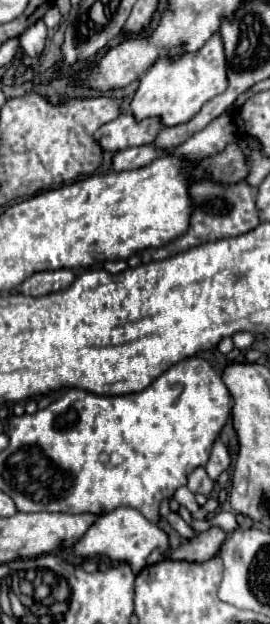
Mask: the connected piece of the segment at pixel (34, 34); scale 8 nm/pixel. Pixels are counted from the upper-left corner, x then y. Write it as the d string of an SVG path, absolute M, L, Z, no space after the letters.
M37 21L35 25L31 25L19 37L21 47L23 47L23 51L25 52L24 54L29 57L39 57L45 47L47 33L47 27L43 21Z

